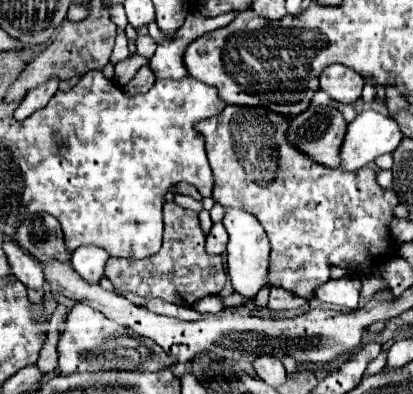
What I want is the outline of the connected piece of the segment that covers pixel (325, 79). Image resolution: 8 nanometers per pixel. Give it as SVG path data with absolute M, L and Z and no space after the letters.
M332 64L324 68L320 76L320 88L342 104L354 104L360 98L362 86L364 78L356 70L342 64Z

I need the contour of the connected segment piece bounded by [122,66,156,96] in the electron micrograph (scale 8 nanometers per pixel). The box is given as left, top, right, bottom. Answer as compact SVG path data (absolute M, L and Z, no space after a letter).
M142 66L142 68L136 72L136 76L134 76L122 90L124 90L128 96L144 94L144 92L148 92L148 90L154 86L154 82L156 82L156 78L154 78L150 66Z

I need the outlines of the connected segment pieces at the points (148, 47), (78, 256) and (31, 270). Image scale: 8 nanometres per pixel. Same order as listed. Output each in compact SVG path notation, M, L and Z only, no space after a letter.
M146 34L146 36L138 36L136 38L136 46L138 46L138 54L142 54L144 58L152 58L156 52L156 42Z
M88 244L74 250L72 266L86 282L100 282L100 278L104 276L104 264L108 258L110 256L104 248Z
M4 238L4 252L8 256L8 262L12 266L14 276L26 284L28 288L42 288L44 284L44 272L40 268L40 264L36 260L32 260L32 256L28 256L12 238Z

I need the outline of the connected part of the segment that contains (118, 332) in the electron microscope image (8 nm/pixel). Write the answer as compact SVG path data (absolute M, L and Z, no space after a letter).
M74 304L68 310L68 318L58 342L58 374L74 372L100 372L100 370L142 370L156 372L170 368L170 356L152 340L138 336L130 328L124 328L108 320L102 312Z

